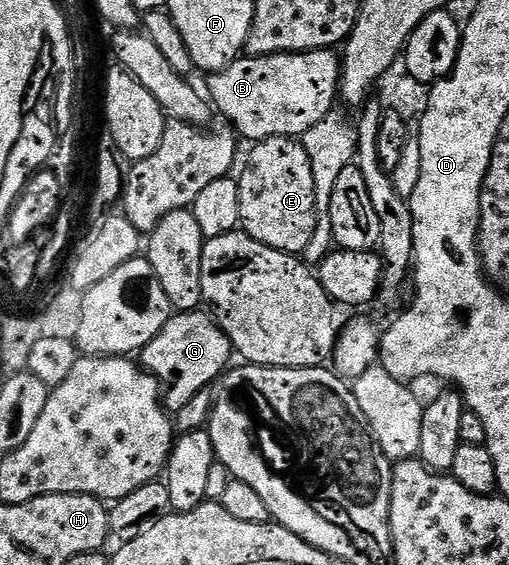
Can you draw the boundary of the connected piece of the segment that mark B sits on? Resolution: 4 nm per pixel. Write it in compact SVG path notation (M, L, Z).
M327 48L307 51L237 58L230 66L207 77L207 99L213 109L219 115L221 112L229 120L225 121L248 142L279 136L300 138L333 111L335 104L332 103L337 103L340 91L341 57Z

